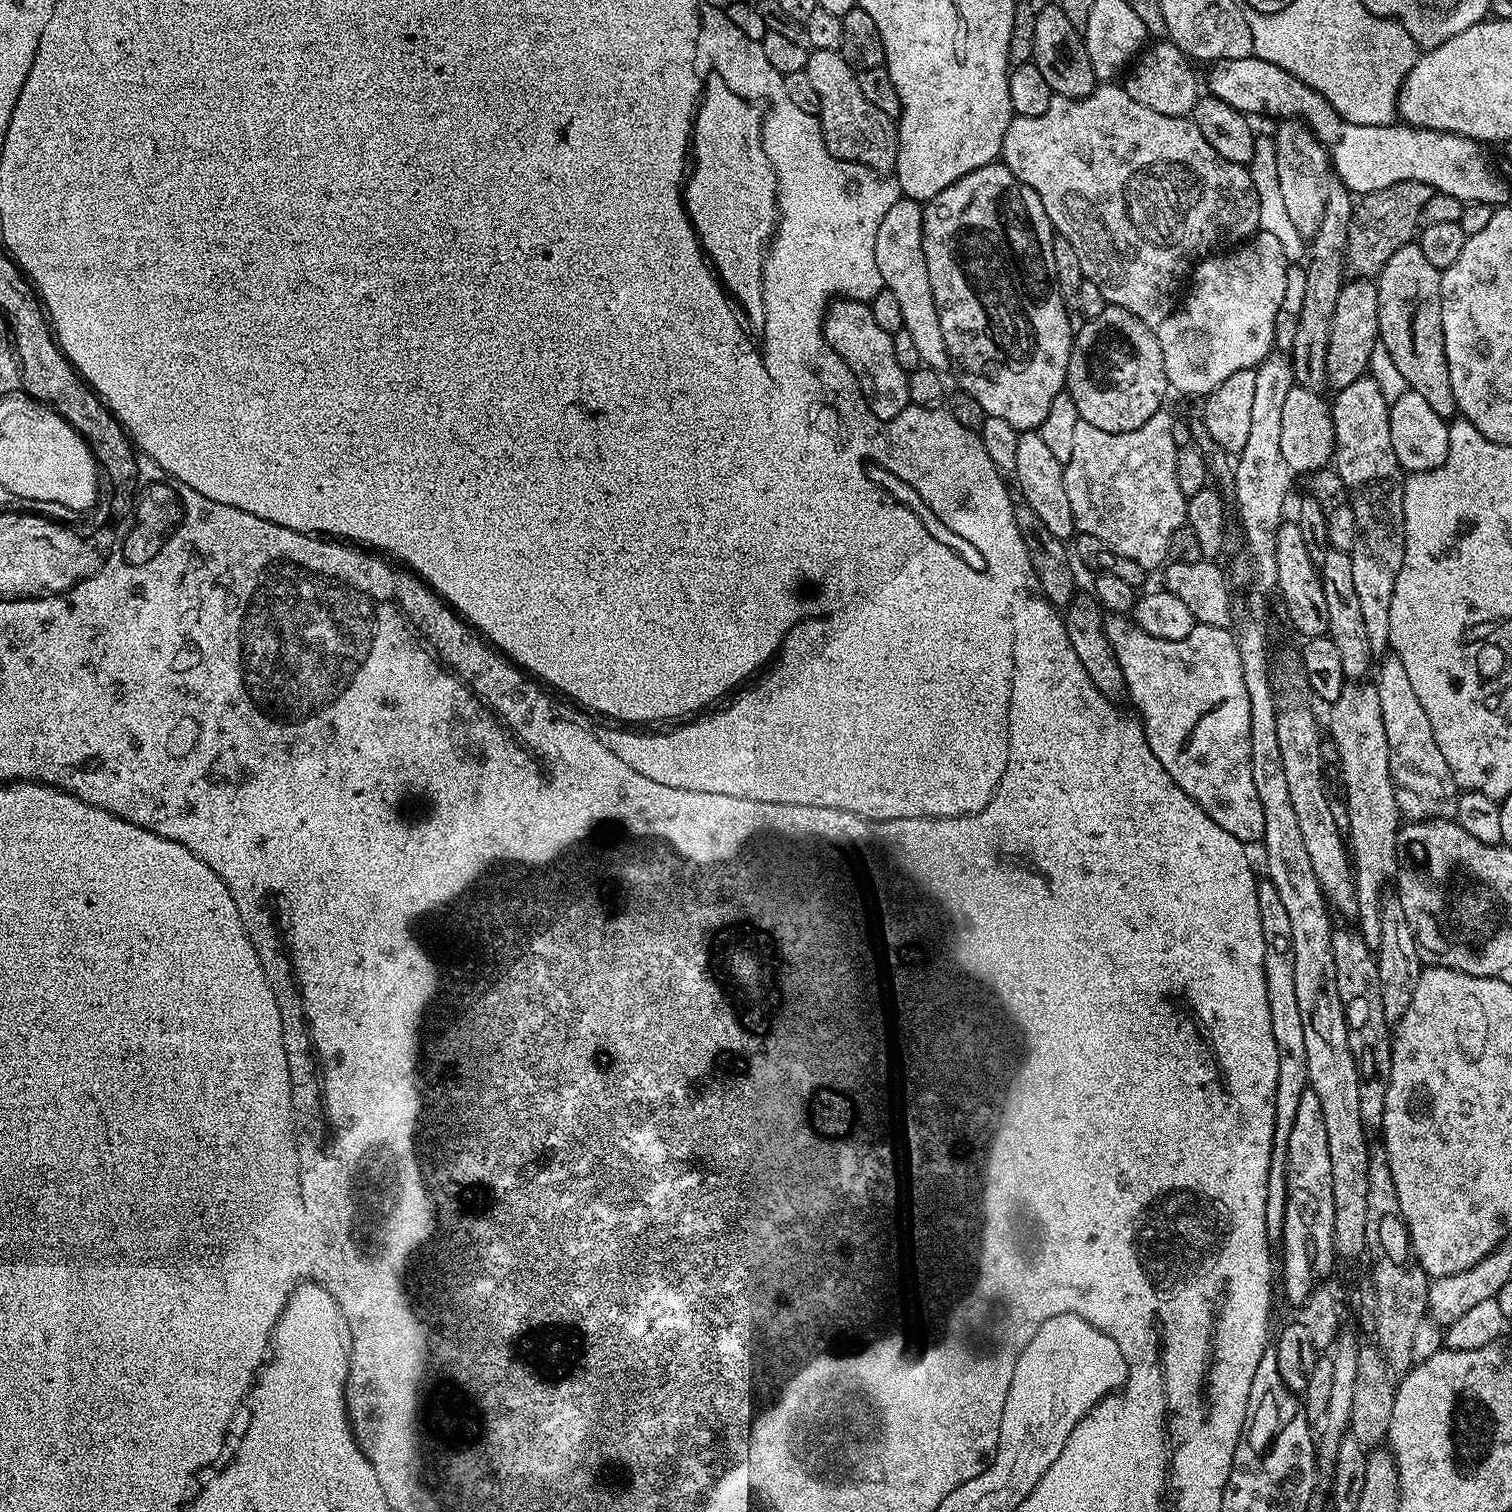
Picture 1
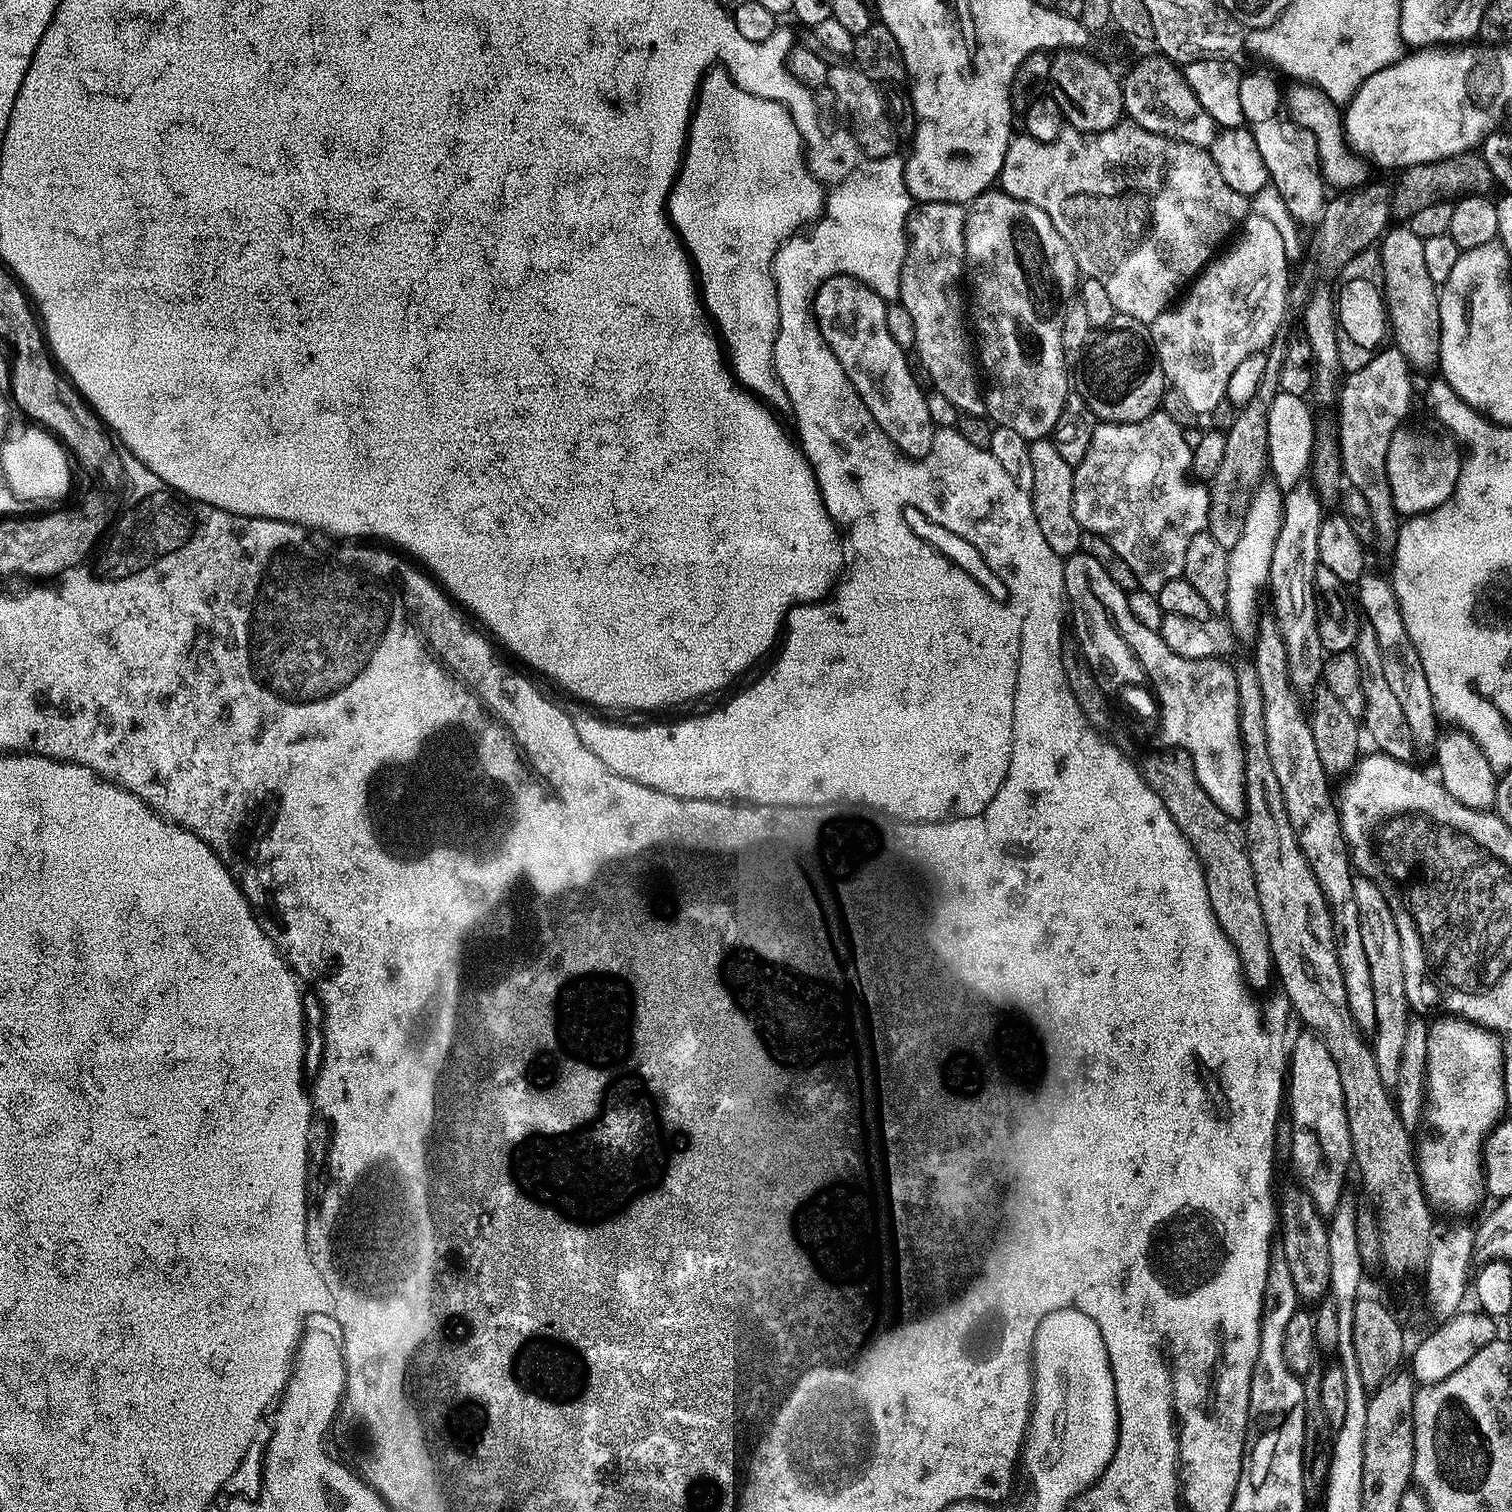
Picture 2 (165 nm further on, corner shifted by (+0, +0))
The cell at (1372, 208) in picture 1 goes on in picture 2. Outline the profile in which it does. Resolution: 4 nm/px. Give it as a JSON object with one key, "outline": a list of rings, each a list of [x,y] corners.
{"outline":[[[1465,154],[1463,156],[1451,156],[1445,160],[1435,160],[1429,164],[1416,164],[1413,168],[1405,168],[1399,173],[1400,181],[1396,184],[1396,190],[1391,193],[1391,215],[1398,218],[1410,218],[1418,210],[1422,210],[1431,204],[1437,204],[1440,200],[1447,200],[1449,202],[1455,201],[1462,196],[1471,196],[1473,194],[1484,194],[1489,190],[1488,187],[1493,187],[1494,181],[1492,178],[1492,171],[1483,155],[1480,154]]]}

